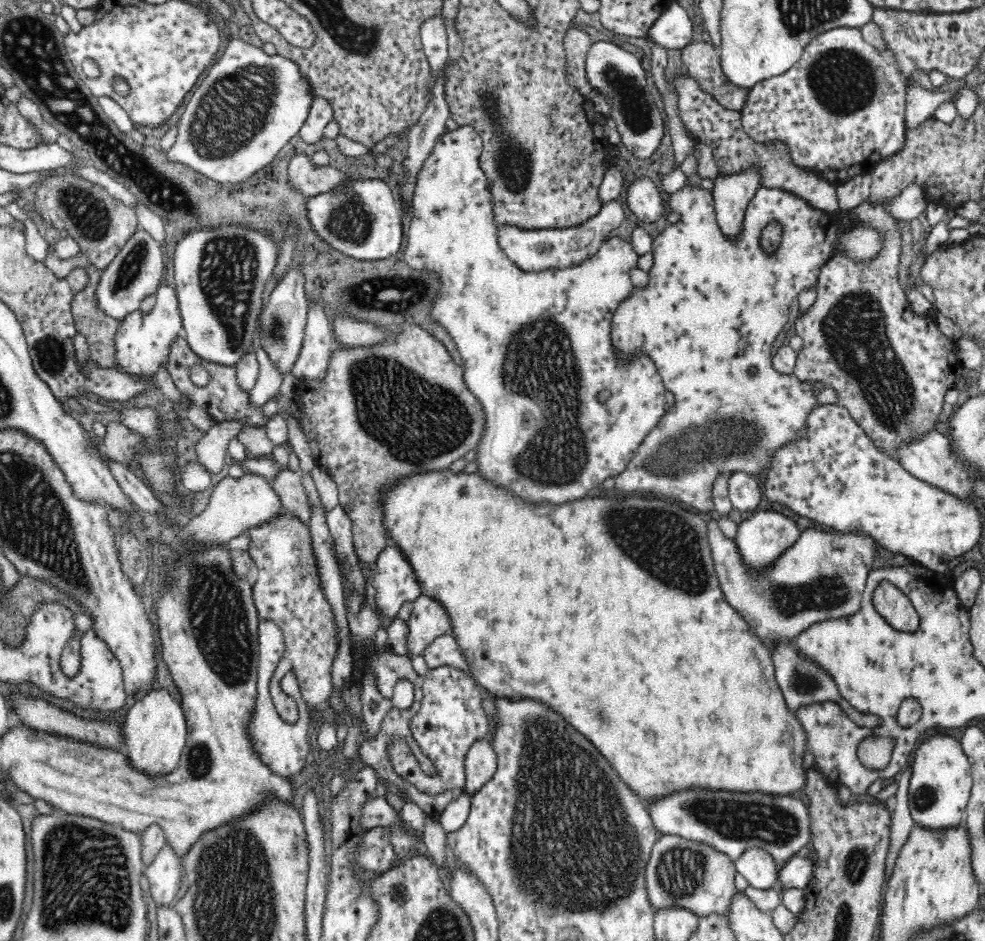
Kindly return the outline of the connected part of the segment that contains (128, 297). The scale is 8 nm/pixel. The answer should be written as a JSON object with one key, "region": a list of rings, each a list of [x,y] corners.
{"region":[[[138,228],[111,260],[111,264],[100,273],[96,286],[96,303],[108,316],[123,319],[127,314],[140,309],[140,304],[146,297],[157,293],[162,272],[164,272],[164,258],[160,243],[148,232]]]}

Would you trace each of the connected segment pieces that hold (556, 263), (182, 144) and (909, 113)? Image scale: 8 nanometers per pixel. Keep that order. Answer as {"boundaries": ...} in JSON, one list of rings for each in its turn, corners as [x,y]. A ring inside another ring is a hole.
{"boundaries":[[[[618,200],[604,203],[600,212],[588,222],[571,229],[520,230],[517,226],[498,226],[498,242],[508,258],[526,273],[538,273],[544,269],[566,269],[579,265],[597,253],[603,242],[611,237],[612,230],[623,224],[624,208]]],[[[230,34],[228,38],[222,57],[208,70],[206,78],[186,104],[179,120],[176,141],[166,153],[168,161],[182,163],[216,182],[238,184],[273,162],[290,138],[299,133],[308,118],[308,110],[315,95],[294,61],[278,53],[270,56],[262,47],[250,43],[244,37]]],[[[912,78],[906,83],[906,102],[904,125],[907,130],[916,128],[935,114],[936,108],[944,102],[951,101],[952,92],[946,90],[944,92],[931,92],[923,88],[918,82]]]]}

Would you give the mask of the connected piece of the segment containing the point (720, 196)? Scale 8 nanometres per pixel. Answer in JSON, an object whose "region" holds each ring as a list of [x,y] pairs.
{"region":[[[753,168],[740,174],[714,180],[713,200],[717,224],[725,238],[736,242],[744,232],[744,215],[748,204],[761,188],[761,170]]]}

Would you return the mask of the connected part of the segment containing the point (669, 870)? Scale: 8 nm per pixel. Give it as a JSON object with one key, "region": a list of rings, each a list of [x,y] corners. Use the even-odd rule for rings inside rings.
{"region":[[[664,834],[652,847],[645,870],[646,892],[654,912],[660,909],[682,908],[706,918],[712,913],[727,913],[736,889],[735,862],[710,845],[680,836]]]}

